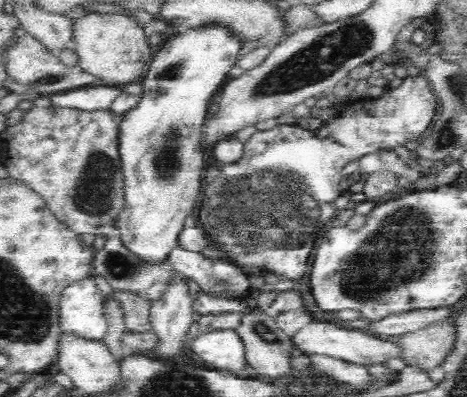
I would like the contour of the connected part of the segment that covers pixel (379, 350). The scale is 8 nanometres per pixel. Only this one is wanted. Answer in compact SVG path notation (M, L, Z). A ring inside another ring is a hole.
M314 320L310 324L306 324L304 328L290 334L288 336L290 342L298 350L310 355L322 355L325 357L339 358L340 360L370 366L371 364L384 363L390 358L396 358L394 340L377 339L376 337L364 334L364 332L350 332L350 330L342 330L336 328L332 324L328 324L326 320Z

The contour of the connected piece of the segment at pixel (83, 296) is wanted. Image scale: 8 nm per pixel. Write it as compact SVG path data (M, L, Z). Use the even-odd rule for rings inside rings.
M93 274L73 282L62 291L58 326L60 338L74 336L90 341L104 340L109 322L105 299L100 295Z

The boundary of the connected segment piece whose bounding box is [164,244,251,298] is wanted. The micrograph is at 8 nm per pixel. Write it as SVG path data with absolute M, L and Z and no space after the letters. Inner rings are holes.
M178 244L168 252L164 264L194 280L208 294L238 298L245 297L251 290L245 270L238 270L233 263L212 260L201 252L190 252Z

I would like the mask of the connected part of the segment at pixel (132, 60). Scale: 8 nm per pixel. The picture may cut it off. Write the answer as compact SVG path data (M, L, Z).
M88 12L80 18L72 19L72 28L78 65L105 85L120 86L139 82L153 58L144 28L138 19L126 14Z

